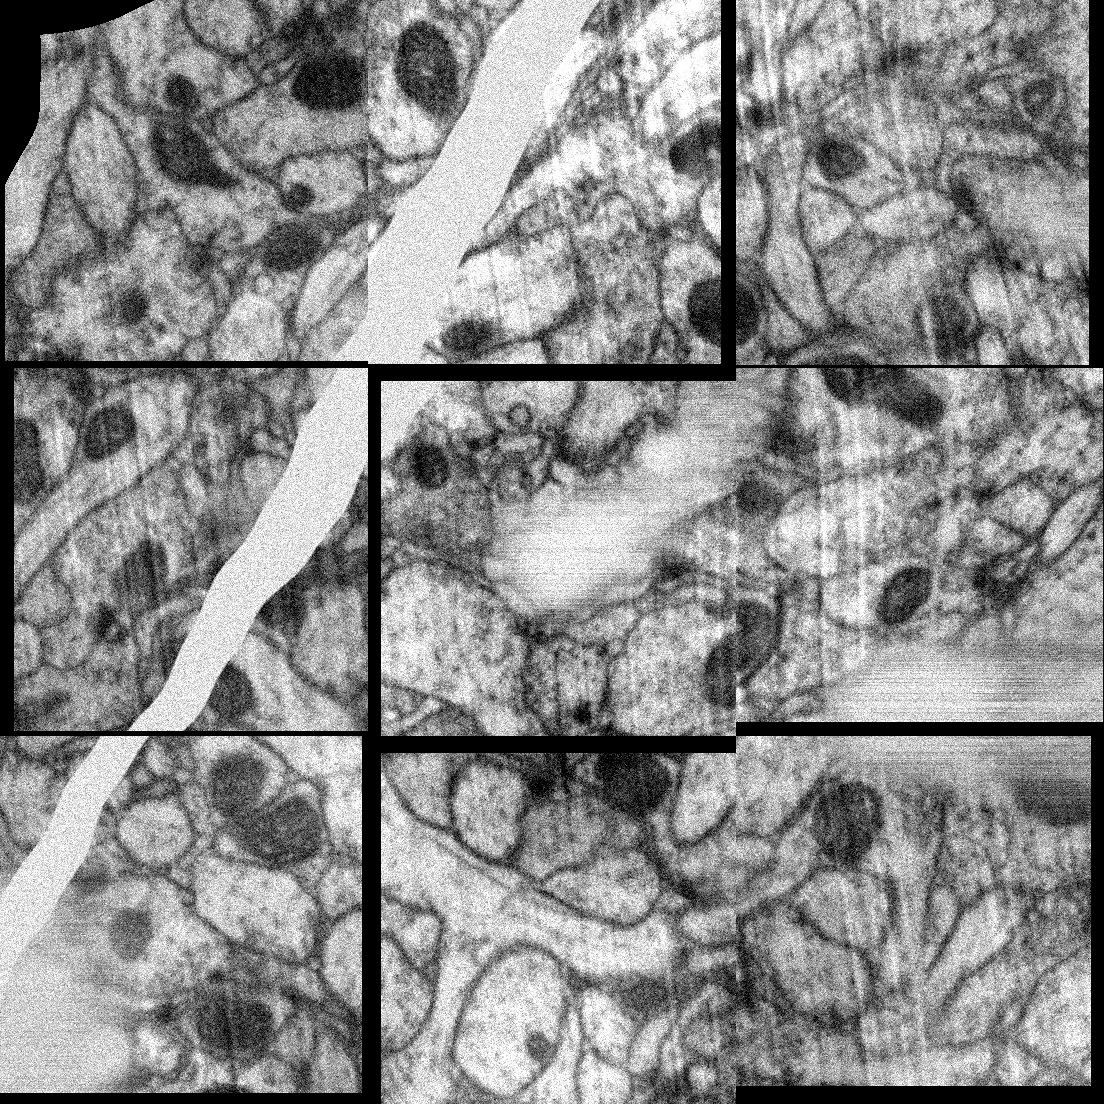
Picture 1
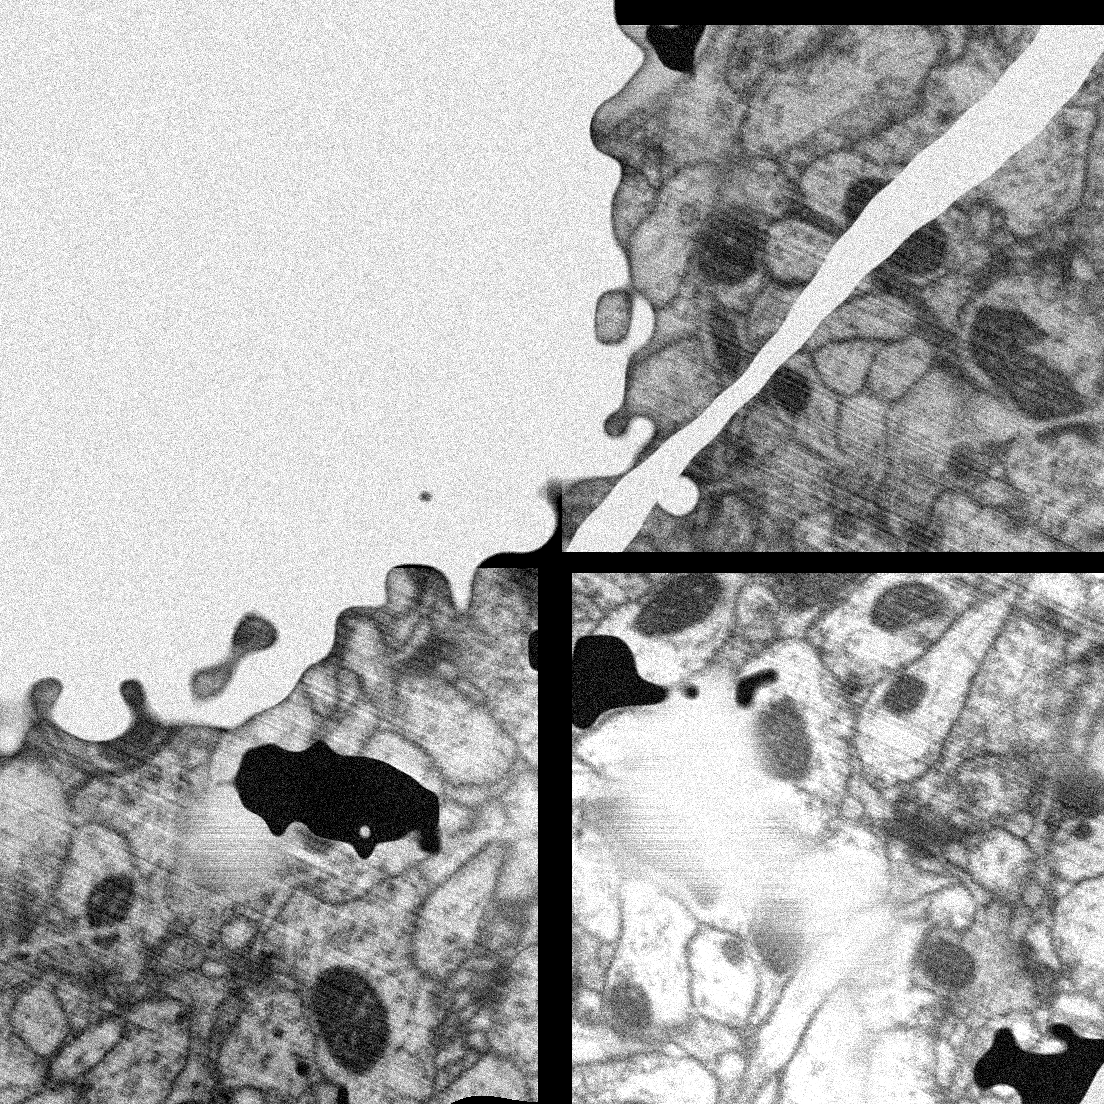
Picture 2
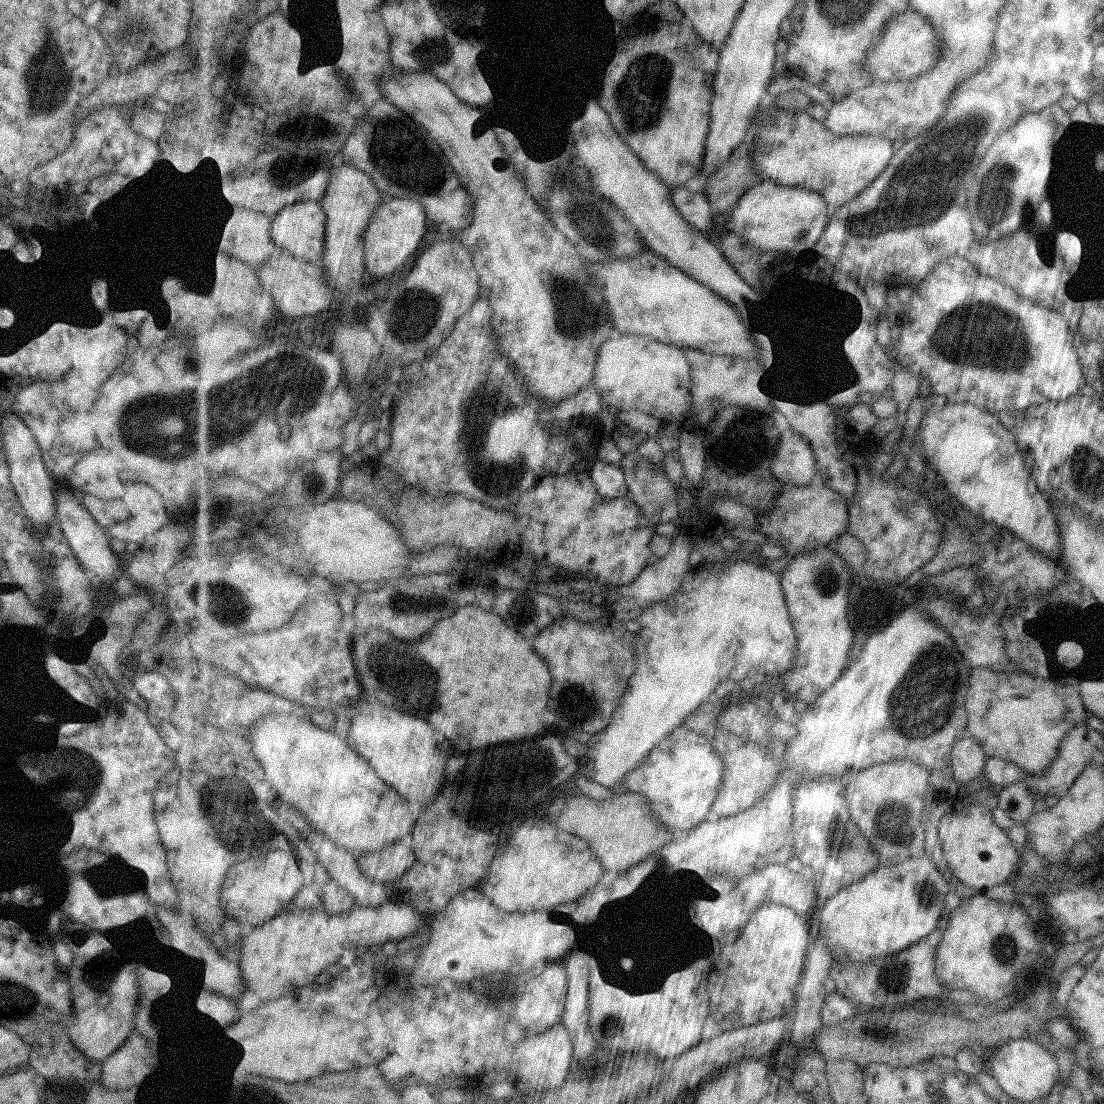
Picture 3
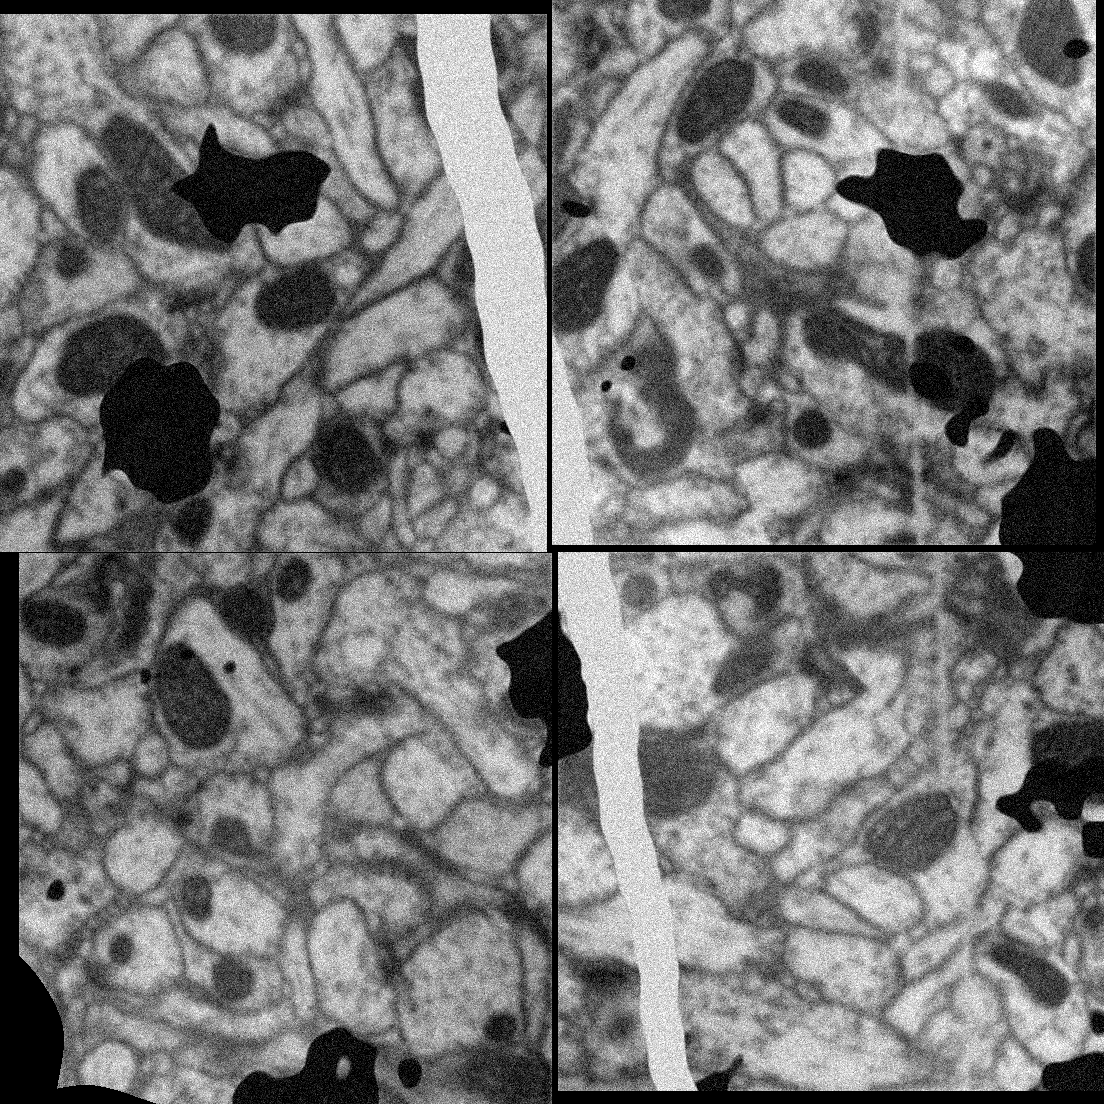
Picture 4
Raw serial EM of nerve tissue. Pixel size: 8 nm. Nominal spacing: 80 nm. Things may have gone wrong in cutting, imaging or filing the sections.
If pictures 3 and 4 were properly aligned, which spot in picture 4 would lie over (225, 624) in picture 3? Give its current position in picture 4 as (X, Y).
(913, 566)

